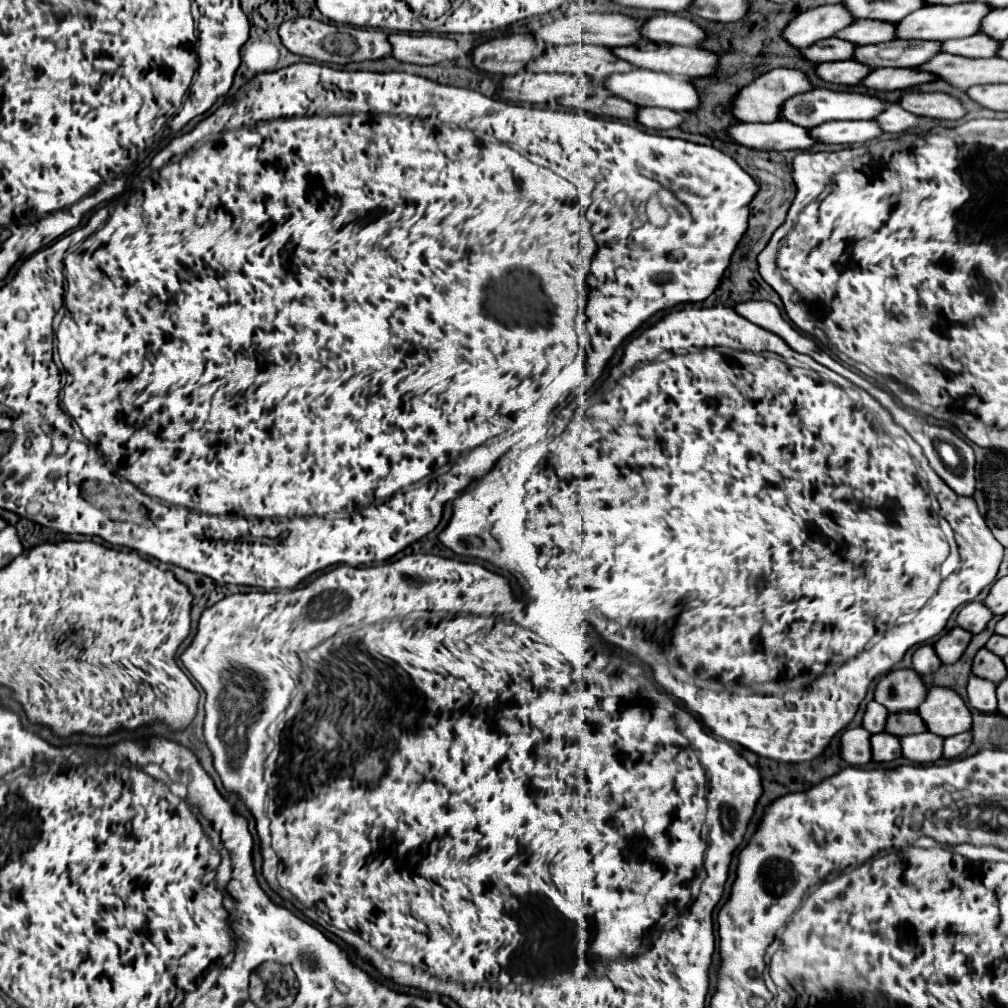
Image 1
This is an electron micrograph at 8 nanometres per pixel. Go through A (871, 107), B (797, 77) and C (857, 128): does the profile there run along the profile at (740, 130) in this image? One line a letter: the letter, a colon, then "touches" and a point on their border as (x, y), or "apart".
A: touches (794, 123)
B: touches (757, 122)
C: touches (811, 136)

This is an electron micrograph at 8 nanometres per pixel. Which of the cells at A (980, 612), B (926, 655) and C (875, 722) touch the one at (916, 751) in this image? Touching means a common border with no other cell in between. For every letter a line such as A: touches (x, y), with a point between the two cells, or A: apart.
A: apart
B: apart
C: apart

